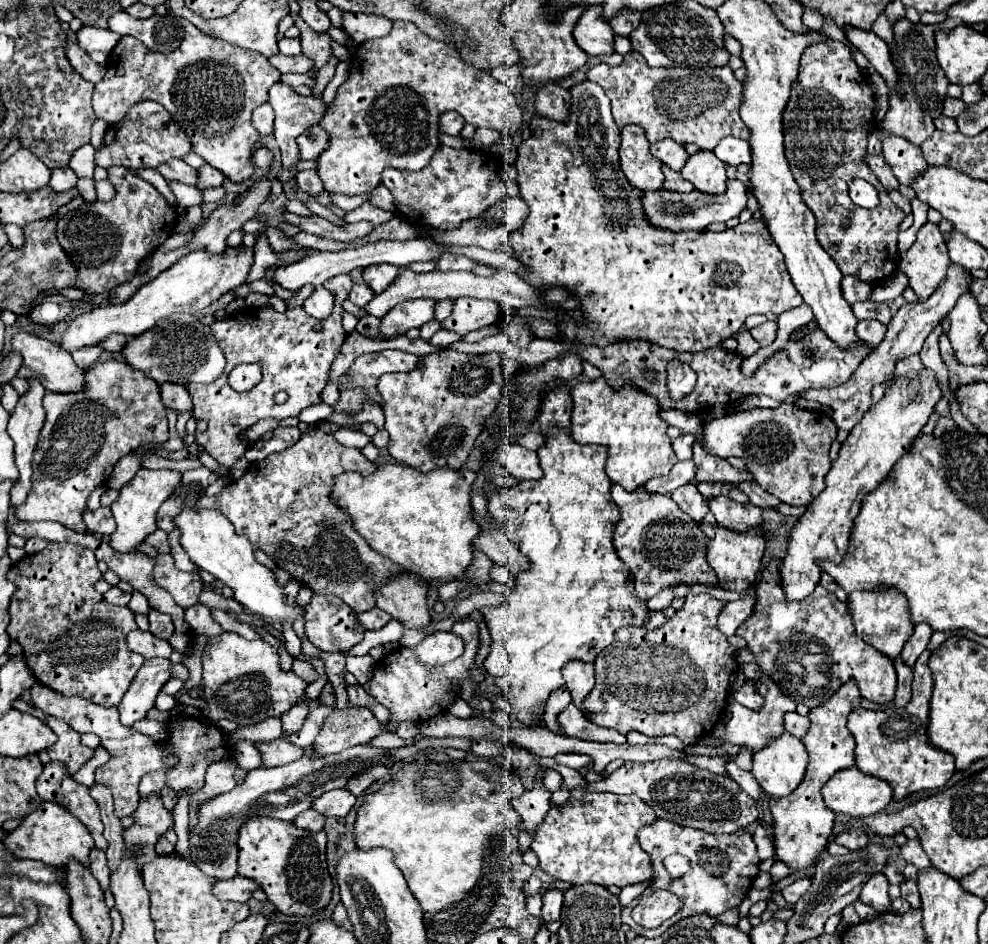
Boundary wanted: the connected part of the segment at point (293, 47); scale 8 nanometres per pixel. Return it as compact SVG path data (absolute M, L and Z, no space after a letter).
M282 38L278 41L278 48L280 53L287 56L295 56L302 52L300 48L300 38Z

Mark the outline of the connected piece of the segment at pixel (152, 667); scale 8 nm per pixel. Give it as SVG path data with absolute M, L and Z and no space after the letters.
M166 658L146 660L118 706L120 722L124 726L132 726L136 720L142 720L146 712L154 706L158 692L168 680L170 680L170 660Z

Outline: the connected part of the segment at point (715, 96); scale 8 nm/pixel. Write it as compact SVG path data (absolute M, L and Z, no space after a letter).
M630 50L620 66L598 64L590 68L588 80L604 88L612 102L612 114L618 128L638 124L646 130L650 142L672 138L678 144L696 144L702 150L714 150L714 146L726 136L742 140L750 138L750 132L738 114L742 86L734 78L730 66L706 70L650 68L638 52Z

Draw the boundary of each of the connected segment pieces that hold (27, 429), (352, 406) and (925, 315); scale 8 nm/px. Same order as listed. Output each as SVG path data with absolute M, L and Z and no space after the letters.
M28 378L28 384L30 384L28 392L20 396L20 400L18 400L18 404L16 404L16 410L12 412L10 422L8 422L8 434L10 434L10 438L12 438L14 444L16 444L16 466L18 466L18 470L20 470L20 478L18 478L18 482L16 482L16 484L12 486L12 490L10 490L10 502L12 502L12 506L22 504L22 502L26 500L26 494L28 494L30 488L32 488L32 484L30 484L30 476L32 476L30 460L32 460L32 454L34 454L34 450L36 450L36 442L38 442L38 436L40 436L40 430L42 430L44 418L46 418L44 408L42 408L42 398L44 398L44 394L46 394L44 386L42 386L40 380L36 380L36 378Z
M382 350L382 352L374 352L374 354L362 354L354 360L354 364L350 366L350 370L346 372L350 376L348 384L340 386L340 400L332 406L336 412L346 412L346 414L358 414L362 412L362 404L366 400L382 406L380 394L378 394L378 378L386 372L410 372L414 370L418 364L418 356L402 352L402 350Z
M952 262L948 266L946 278L940 282L940 288L936 288L934 296L930 296L922 304L904 304L896 312L896 316L888 324L888 332L886 332L884 342L880 342L880 346L876 346L872 350L872 356L868 356L868 360L862 360L862 364L856 368L856 372L852 374L852 378L848 382L844 382L836 388L822 388L822 390L810 388L810 390L804 390L802 398L820 402L824 406L830 406L836 412L836 426L842 428L842 430L852 430L860 422L860 418L868 412L868 408L872 406L872 394L870 394L872 386L880 384L886 378L886 374L894 372L894 364L898 360L902 360L904 356L910 356L910 354L918 354L922 350L924 338L932 332L932 328L938 324L938 320L954 308L956 300L960 298L960 292L964 292L964 284L970 284L970 280L972 280L970 272Z

